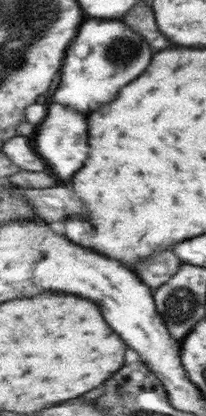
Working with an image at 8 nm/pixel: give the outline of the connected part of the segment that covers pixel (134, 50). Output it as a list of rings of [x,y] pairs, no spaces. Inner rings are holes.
[[[89,20],[79,30],[79,38],[74,40],[67,51],[67,62],[63,64],[61,86],[55,92],[55,102],[74,108],[83,114],[95,112],[103,104],[117,98],[123,86],[139,78],[153,60],[153,48],[149,42],[135,34],[127,23],[117,20]]]

